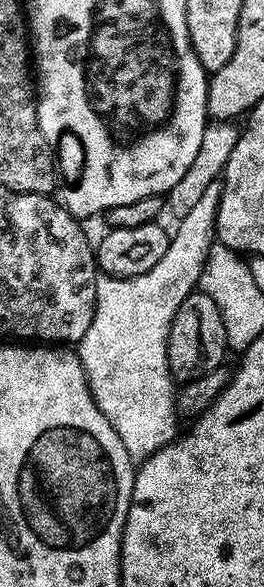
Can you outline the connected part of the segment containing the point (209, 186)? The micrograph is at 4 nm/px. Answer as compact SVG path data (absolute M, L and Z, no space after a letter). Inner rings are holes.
M216 120L205 125L202 132L202 145L194 155L194 161L186 168L182 180L174 184L166 195L167 213L176 218L184 218L171 235L168 251L154 268L145 274L133 278L110 278L100 276L96 279L96 311L86 336L78 344L80 362L88 377L88 387L92 390L94 400L100 411L110 420L114 432L122 440L126 452L134 460L143 460L158 452L167 442L177 437L176 390L172 381L174 375L168 366L168 333L174 320L174 312L186 300L186 296L197 289L200 273L204 270L204 262L208 259L208 250L214 245L216 233L216 213L220 207L222 189L218 179L223 175L226 164L230 160L230 152L234 152L234 144L238 144L241 127L232 120Z

